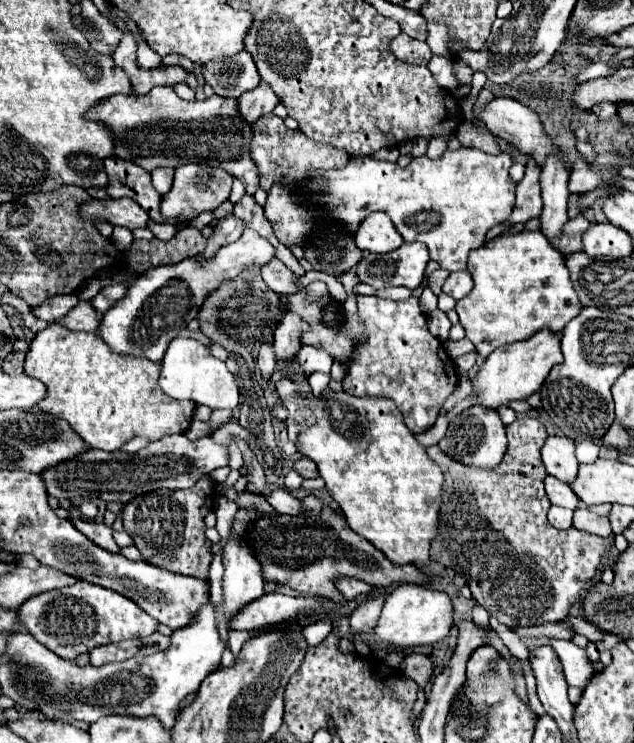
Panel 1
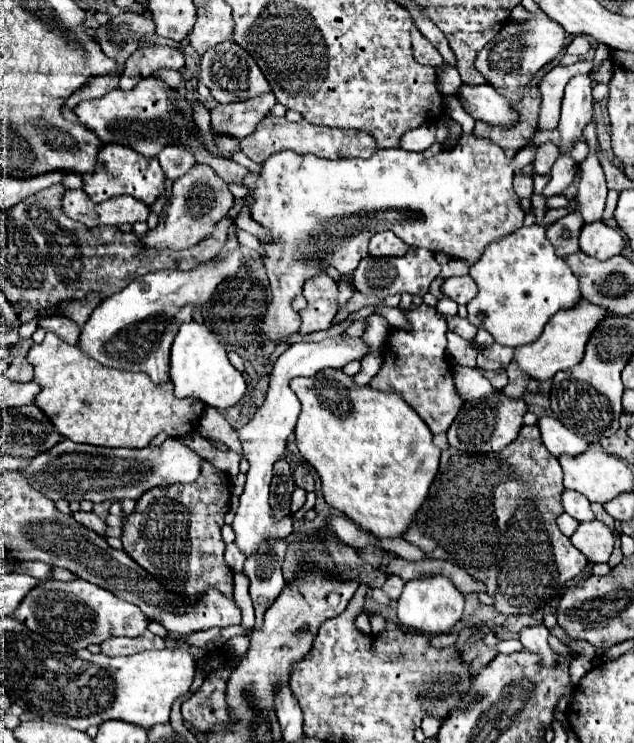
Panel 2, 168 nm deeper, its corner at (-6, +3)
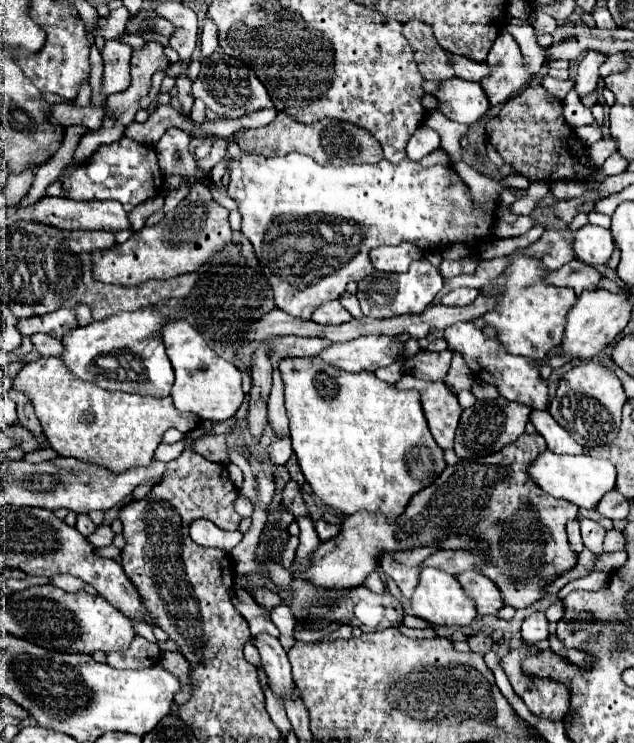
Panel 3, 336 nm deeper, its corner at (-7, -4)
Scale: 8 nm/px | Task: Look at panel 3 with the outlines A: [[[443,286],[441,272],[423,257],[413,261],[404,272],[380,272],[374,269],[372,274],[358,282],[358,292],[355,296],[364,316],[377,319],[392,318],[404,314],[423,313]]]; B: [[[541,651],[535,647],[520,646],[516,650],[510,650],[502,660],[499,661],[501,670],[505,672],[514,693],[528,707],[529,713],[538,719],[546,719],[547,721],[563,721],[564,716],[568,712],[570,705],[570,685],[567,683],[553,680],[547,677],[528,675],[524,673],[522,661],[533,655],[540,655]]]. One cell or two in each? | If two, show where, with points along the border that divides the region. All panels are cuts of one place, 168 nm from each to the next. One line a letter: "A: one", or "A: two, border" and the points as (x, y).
A: one
B: one

